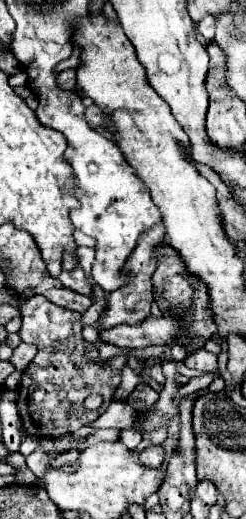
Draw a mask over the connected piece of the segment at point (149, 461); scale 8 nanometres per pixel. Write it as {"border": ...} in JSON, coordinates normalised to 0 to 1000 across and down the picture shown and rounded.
{"border":[[[606,857],[606,861],[589,861],[565,873],[565,888],[581,888],[573,892],[581,900],[630,900],[630,904],[646,904],[663,884],[671,884],[671,869],[663,869],[654,857]]]}

